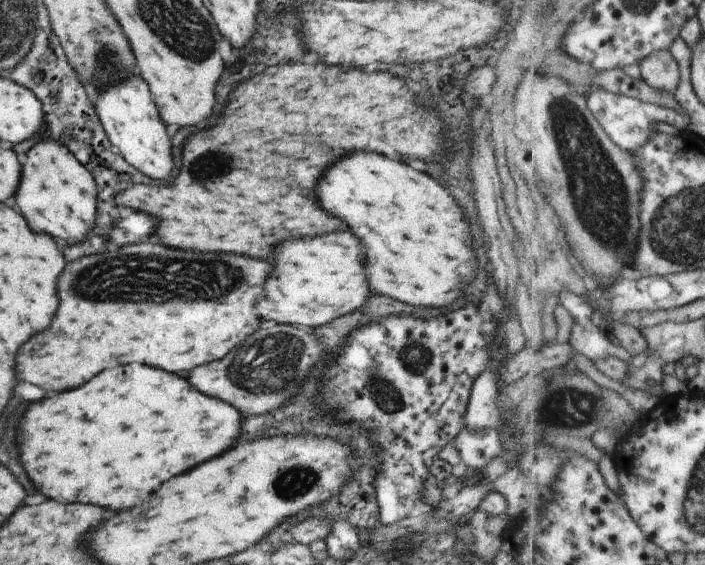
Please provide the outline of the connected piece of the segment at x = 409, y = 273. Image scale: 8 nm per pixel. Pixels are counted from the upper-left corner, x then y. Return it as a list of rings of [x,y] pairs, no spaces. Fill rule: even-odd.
[[[354,152],[326,170],[316,194],[324,210],[344,220],[348,230],[362,240],[364,258],[368,262],[364,270],[368,272],[368,286],[373,293],[431,309],[432,306],[448,306],[456,302],[464,294],[463,288],[476,276],[476,254],[471,251],[470,226],[456,204],[455,195],[434,178],[428,178],[428,174],[380,154]]]

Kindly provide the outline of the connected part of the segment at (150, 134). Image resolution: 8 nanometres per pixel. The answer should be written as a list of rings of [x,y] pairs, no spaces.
[[[136,74],[124,82],[116,82],[106,90],[98,92],[96,103],[93,105],[101,125],[108,134],[112,145],[120,149],[122,158],[154,180],[166,180],[174,170],[172,158],[172,140],[166,134],[166,126],[160,116],[146,81]]]

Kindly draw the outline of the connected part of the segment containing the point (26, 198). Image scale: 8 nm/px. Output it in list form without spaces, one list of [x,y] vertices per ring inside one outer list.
[[[44,138],[29,149],[21,176],[16,204],[32,230],[68,244],[85,241],[96,224],[98,212],[98,191],[92,172],[68,148],[60,146],[60,142],[56,144],[52,138]]]

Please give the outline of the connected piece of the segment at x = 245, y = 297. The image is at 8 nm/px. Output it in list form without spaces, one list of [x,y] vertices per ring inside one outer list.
[[[144,242],[144,244],[126,244],[124,248],[120,248],[116,254],[114,252],[100,252],[98,256],[86,256],[80,258],[76,262],[66,264],[64,274],[60,278],[60,306],[58,312],[52,320],[52,326],[48,330],[44,330],[42,334],[32,336],[18,354],[18,378],[24,382],[32,382],[44,390],[72,390],[76,386],[82,386],[84,382],[88,382],[90,378],[94,378],[96,374],[100,374],[106,368],[114,368],[118,364],[128,364],[128,362],[142,362],[142,364],[150,364],[150,366],[158,366],[164,368],[168,372],[190,372],[196,366],[208,364],[212,360],[220,360],[224,358],[224,354],[234,350],[240,342],[244,342],[244,338],[248,338],[258,330],[260,326],[260,316],[256,312],[256,300],[262,296],[264,292],[264,280],[272,274],[272,264],[268,264],[266,260],[254,260],[254,258],[246,258],[246,256],[236,256],[236,254],[212,254],[212,252],[182,252],[182,250],[174,250],[168,248],[164,244],[152,244],[152,242]]]

